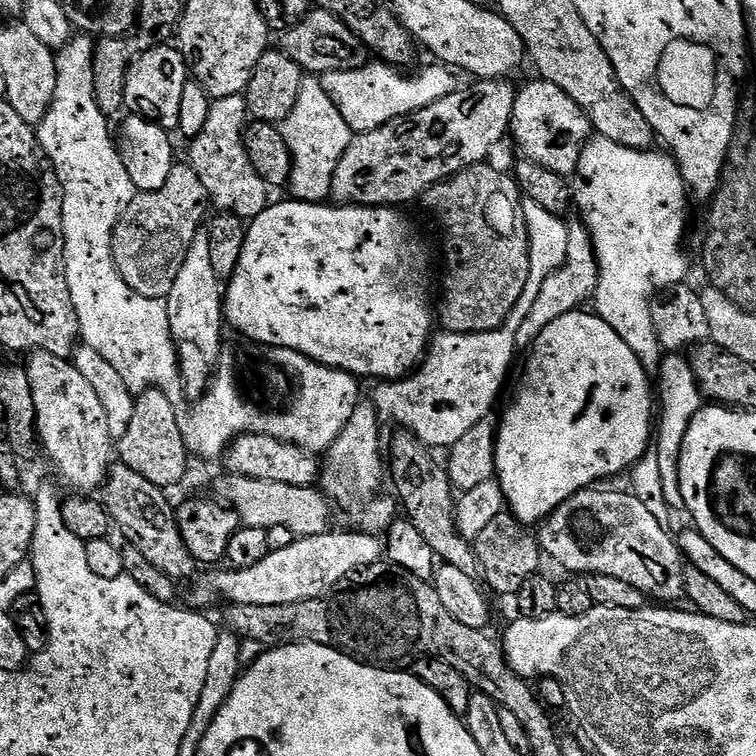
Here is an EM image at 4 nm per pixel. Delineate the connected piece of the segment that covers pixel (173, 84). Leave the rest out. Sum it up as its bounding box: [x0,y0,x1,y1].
[124,47,189,130]

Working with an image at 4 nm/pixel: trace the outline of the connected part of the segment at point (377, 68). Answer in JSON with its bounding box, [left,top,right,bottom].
[319,62,458,133]

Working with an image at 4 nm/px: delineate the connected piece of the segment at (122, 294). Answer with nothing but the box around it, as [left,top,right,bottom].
[36,34,182,394]

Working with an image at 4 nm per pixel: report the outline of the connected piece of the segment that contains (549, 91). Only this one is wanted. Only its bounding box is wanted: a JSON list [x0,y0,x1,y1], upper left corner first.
[510,78,592,177]

